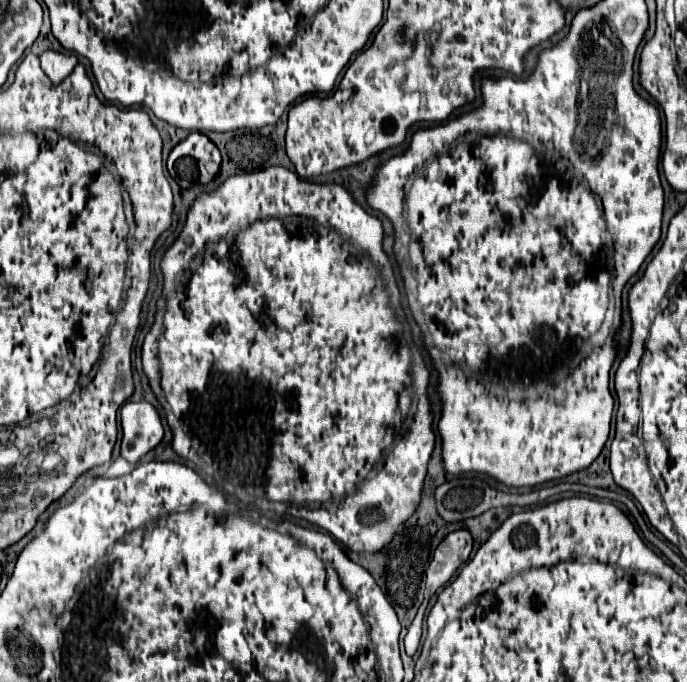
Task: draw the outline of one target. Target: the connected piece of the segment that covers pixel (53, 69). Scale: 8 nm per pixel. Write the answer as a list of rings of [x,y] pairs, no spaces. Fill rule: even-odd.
[[[52,50],[44,52],[40,56],[40,60],[42,60],[42,70],[54,84],[60,84],[62,80],[66,80],[78,64],[74,54],[60,54],[60,52],[52,52]]]

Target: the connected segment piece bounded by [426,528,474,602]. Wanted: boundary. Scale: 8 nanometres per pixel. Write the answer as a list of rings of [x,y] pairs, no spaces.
[[[466,528],[450,532],[438,544],[434,558],[426,570],[426,602],[468,560],[470,552],[472,552],[472,544],[474,544],[472,534]]]

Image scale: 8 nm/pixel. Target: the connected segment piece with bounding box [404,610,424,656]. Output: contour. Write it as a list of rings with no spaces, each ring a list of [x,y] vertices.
[[[420,610],[414,618],[414,622],[410,624],[408,628],[408,634],[404,638],[404,648],[406,648],[406,654],[408,656],[414,656],[414,652],[418,650],[420,646],[420,636],[422,636],[422,620],[424,620],[424,610]]]

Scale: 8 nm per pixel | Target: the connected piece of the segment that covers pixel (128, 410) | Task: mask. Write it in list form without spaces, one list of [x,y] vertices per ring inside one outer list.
[[[126,402],[122,406],[122,458],[138,464],[164,436],[156,408],[148,402]]]

